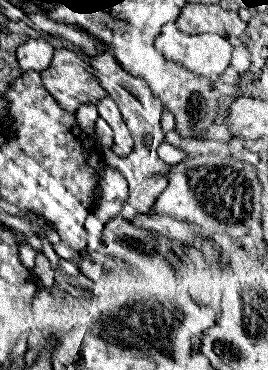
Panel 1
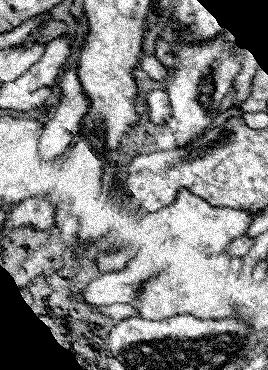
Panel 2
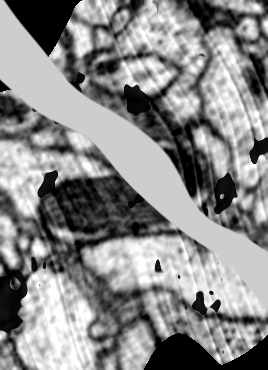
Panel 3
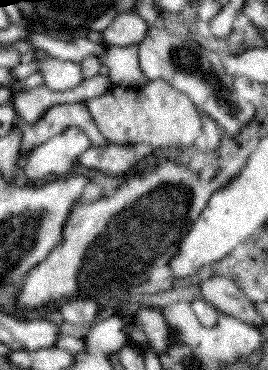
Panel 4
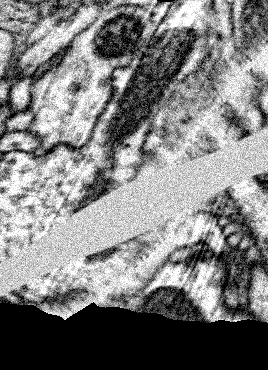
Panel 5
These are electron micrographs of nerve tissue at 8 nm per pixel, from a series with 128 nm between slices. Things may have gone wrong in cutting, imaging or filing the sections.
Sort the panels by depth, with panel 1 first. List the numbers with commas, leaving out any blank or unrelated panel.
1, 5, 2, 3, 4

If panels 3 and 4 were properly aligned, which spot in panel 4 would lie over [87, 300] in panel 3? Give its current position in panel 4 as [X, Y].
[180, 304]

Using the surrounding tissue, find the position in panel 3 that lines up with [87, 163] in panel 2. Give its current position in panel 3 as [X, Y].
[86, 242]

